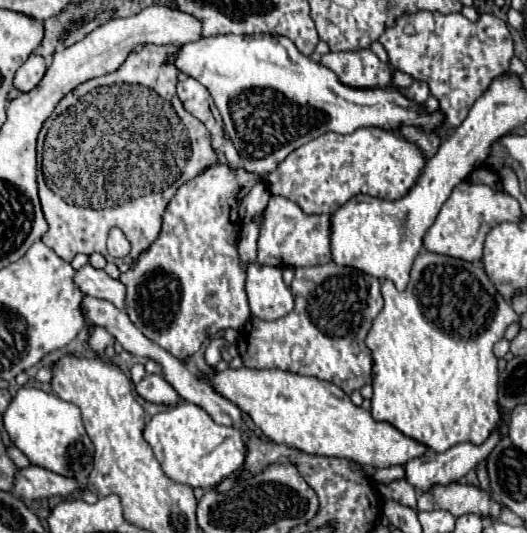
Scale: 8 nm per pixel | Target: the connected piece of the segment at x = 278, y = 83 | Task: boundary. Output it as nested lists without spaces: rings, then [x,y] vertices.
[[[268,33],[202,37],[182,45],[174,63],[210,91],[238,149],[240,165],[258,175],[268,175],[288,153],[326,131],[352,133],[360,127],[398,131],[404,125],[434,133],[446,119],[440,109],[428,113],[394,85],[374,89],[342,85],[334,71],[300,53],[288,37]]]

